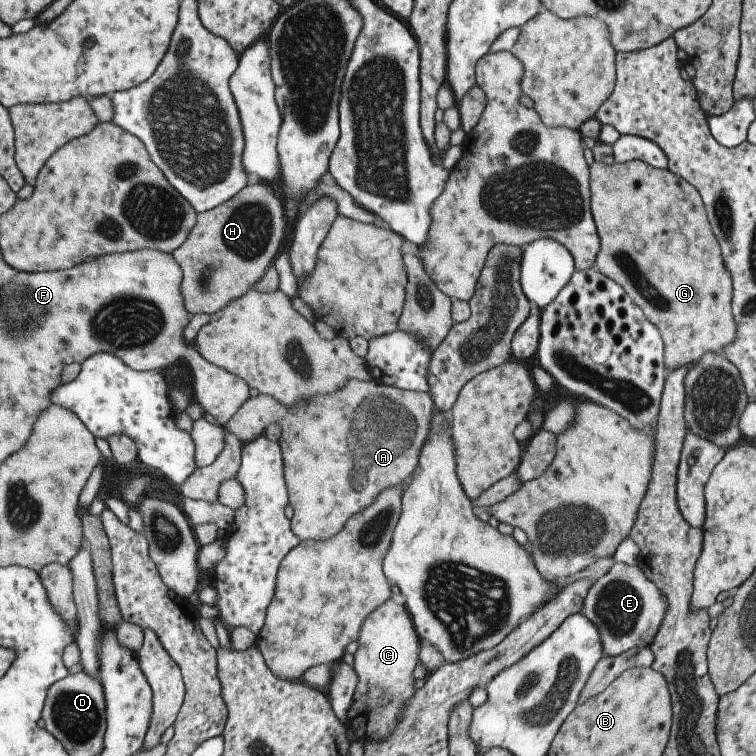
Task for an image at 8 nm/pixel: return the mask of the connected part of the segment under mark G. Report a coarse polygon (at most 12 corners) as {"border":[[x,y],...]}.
{"border":[[589,165],[595,268],[659,330],[668,373],[737,332],[698,190]]}

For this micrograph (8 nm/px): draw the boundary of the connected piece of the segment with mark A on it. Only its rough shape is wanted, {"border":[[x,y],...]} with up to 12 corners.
{"border":[[374,379],[224,428],[279,425],[292,530],[326,540],[408,483],[430,393]]}

